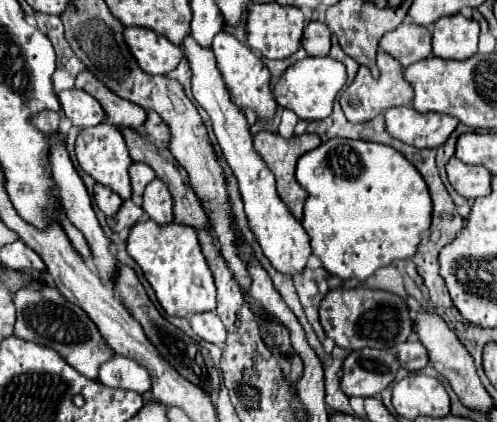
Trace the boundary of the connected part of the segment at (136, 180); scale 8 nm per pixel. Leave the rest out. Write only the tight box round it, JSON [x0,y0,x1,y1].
[130,163,156,199]

